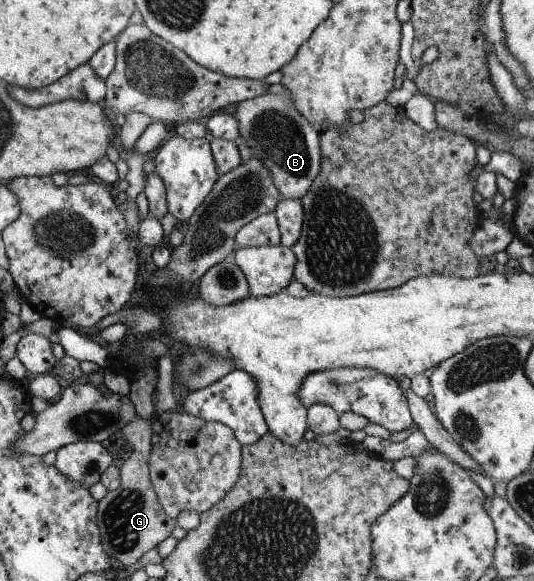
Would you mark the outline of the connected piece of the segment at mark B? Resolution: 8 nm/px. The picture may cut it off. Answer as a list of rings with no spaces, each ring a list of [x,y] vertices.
[[[287,93],[265,94],[239,102],[232,116],[240,124],[239,137],[247,144],[251,156],[257,156],[261,164],[271,172],[273,186],[284,199],[300,199],[308,192],[321,168],[321,150],[318,132],[291,106]]]

